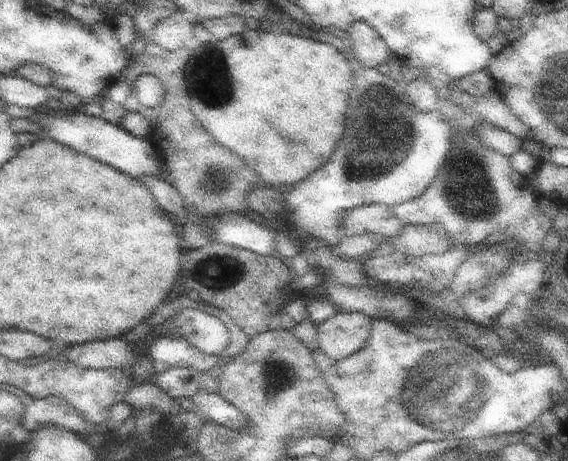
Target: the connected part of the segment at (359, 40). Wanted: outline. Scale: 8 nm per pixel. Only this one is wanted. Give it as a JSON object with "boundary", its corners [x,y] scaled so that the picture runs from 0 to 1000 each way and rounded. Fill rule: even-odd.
{"boundary":[[[620,48],[613,61],[613,76],[621,98],[621,124],[637,143],[662,145],[665,139],[681,139],[692,121],[680,91],[648,48]]]}

